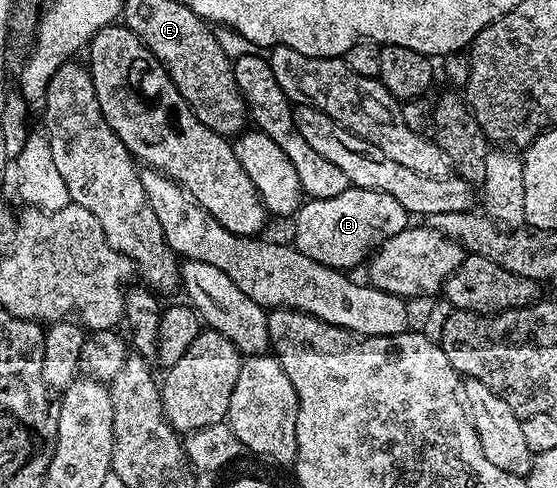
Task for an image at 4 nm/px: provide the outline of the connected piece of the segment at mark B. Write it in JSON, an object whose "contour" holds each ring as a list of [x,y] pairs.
{"contour":[[[350,188],[339,192],[339,196],[306,201],[297,211],[295,221],[292,241],[303,256],[332,270],[349,272],[361,261],[362,265],[374,248],[406,230],[411,216],[403,204],[399,204],[395,196],[387,196],[387,192]]]}

